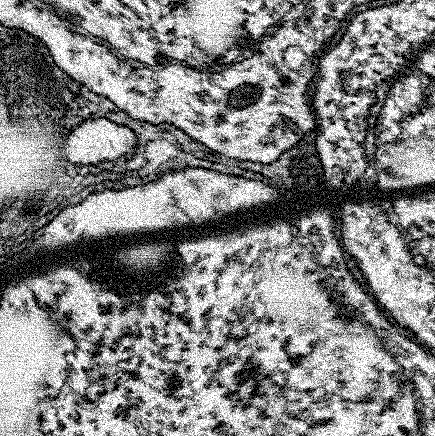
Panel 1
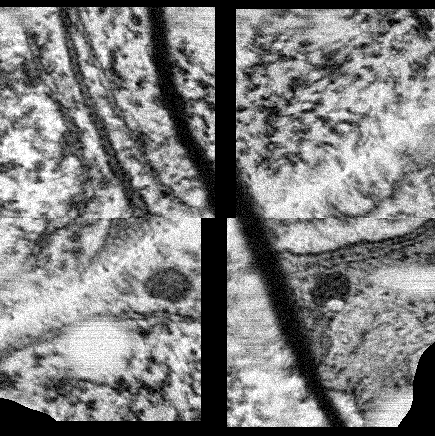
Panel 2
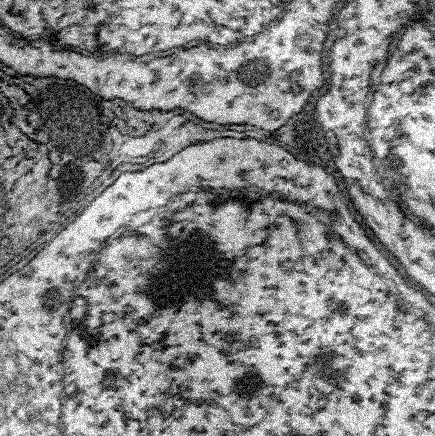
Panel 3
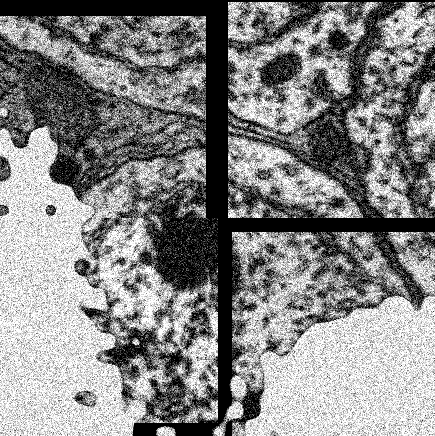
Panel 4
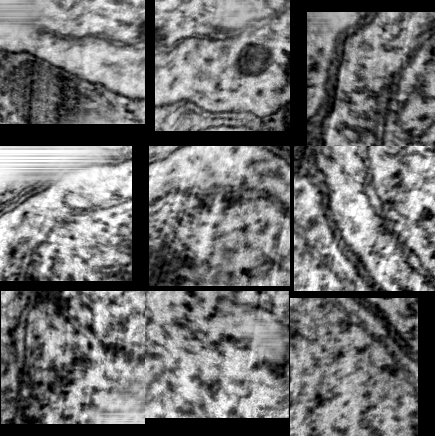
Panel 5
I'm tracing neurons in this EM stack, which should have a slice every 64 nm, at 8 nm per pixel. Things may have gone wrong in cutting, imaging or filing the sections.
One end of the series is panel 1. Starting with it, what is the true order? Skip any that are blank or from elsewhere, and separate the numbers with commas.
1, 4, 3, 5, 2

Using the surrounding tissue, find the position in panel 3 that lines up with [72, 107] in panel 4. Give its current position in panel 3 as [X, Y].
[78, 118]

